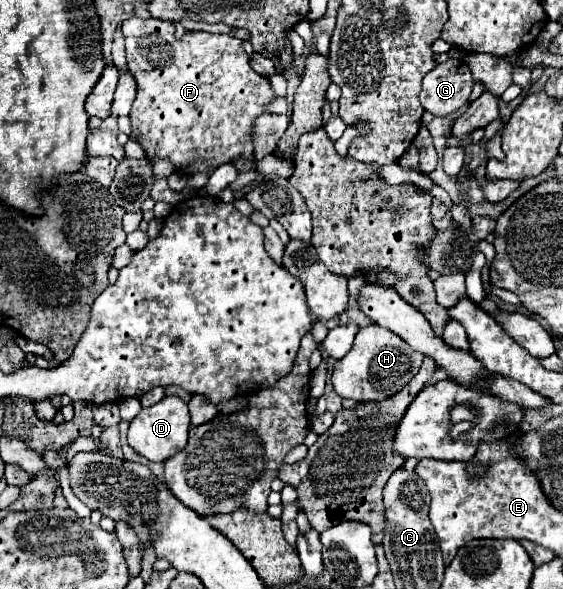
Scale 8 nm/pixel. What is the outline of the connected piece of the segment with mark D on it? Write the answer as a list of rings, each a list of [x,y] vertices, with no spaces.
[[[165,396],[161,402],[143,408],[131,422],[129,422],[129,434],[127,442],[129,446],[145,456],[151,462],[165,462],[173,454],[185,448],[187,444],[187,432],[189,432],[189,410],[187,404],[179,396]]]

